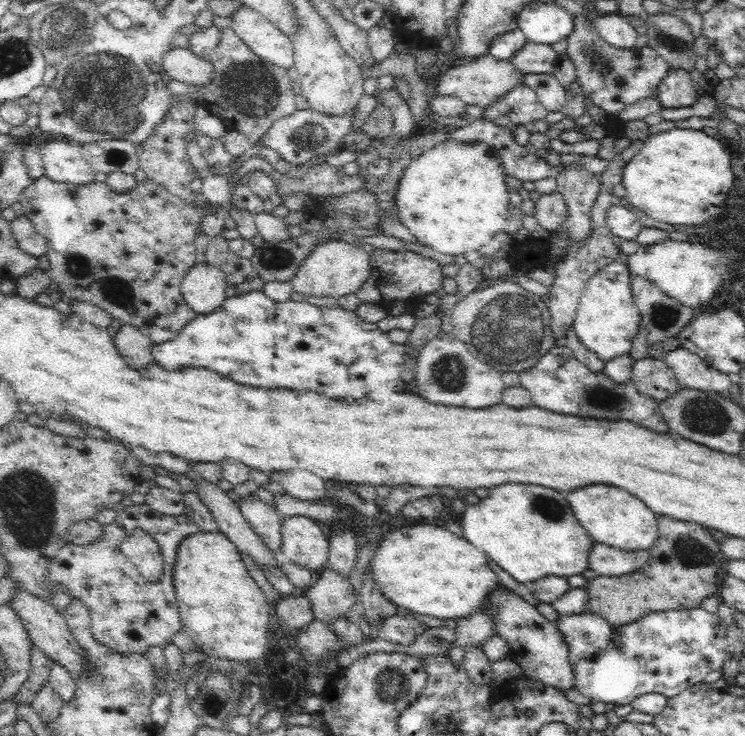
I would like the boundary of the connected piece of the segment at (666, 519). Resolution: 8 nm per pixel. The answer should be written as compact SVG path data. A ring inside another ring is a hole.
M656 515L656 519L657 540L647 550L648 562L646 564L626 575L611 576L610 578L598 576L586 582L589 610L598 616L603 616L612 626L630 624L650 612L698 608L704 598L719 594L720 582L728 558L722 552L720 542L712 536L712 532L703 525L683 522L666 515Z

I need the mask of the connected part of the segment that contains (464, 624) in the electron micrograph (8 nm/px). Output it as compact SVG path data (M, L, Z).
M482 612L467 619L460 619L455 627L455 635L456 646L465 652L468 647L482 647L494 635L492 619Z

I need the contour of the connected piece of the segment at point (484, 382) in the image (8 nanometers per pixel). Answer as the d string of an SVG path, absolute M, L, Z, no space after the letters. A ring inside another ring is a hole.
M436 332L421 348L412 377L416 382L416 394L434 404L464 406L464 408L488 408L501 404L506 390L501 372L484 364L468 352L467 344L458 340L452 332Z

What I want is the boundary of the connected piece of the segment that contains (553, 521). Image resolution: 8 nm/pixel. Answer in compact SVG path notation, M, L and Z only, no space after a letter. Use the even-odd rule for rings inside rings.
M500 484L488 498L470 506L460 520L464 538L486 552L520 582L531 584L545 576L568 577L588 568L588 548L594 540L578 523L562 494L534 484Z

